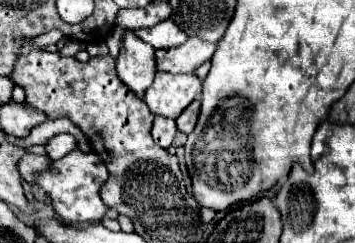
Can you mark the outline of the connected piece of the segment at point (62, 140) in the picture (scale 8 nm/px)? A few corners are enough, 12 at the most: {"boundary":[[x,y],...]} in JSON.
{"boundary":[[68,133],[50,139],[44,149],[50,159],[62,159],[76,147]]}

